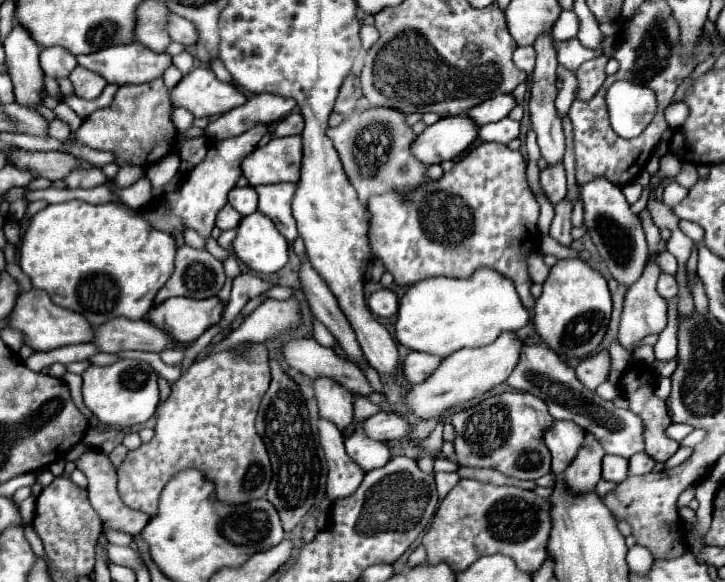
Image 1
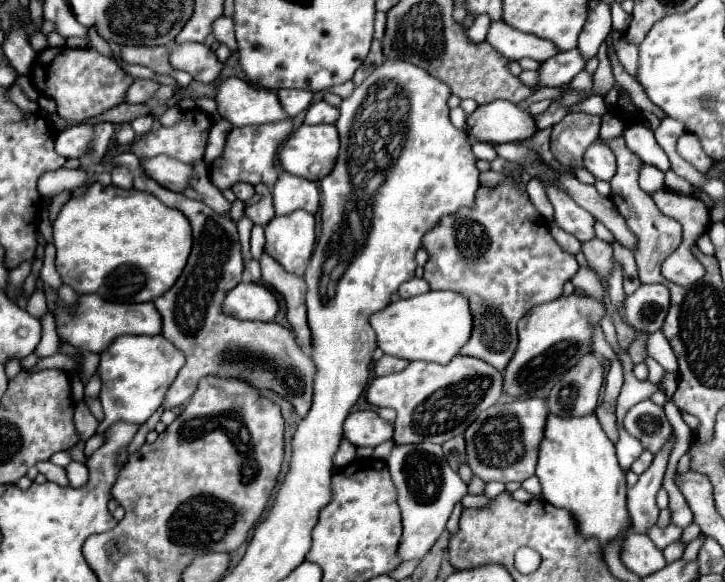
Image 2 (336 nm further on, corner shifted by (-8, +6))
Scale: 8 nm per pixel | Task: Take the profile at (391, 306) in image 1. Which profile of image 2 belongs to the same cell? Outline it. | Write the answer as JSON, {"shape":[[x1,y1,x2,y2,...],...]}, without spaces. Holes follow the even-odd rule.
{"shape":[[412,278,412,280,408,280,408,282,404,282,404,284,400,286,398,296,400,296,400,298,412,298,412,296,424,294,424,292,428,292,428,290,430,290,430,286,428,286,428,282,426,282,424,278]]}

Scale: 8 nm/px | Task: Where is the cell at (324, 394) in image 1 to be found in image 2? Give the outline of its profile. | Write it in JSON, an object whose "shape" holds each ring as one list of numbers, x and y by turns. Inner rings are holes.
{"shape":[[266,252,260,258,260,266,262,266,262,282,274,288,286,302,286,318,294,328,296,342,302,348,310,348,310,328,306,322,306,304,304,304,306,284,302,276,292,276]]}

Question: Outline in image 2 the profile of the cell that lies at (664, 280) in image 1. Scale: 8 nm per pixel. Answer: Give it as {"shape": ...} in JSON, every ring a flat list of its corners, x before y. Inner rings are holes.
{"shape":[[642,284,624,302,626,324,636,332,658,332,670,306,670,294,664,284]]}

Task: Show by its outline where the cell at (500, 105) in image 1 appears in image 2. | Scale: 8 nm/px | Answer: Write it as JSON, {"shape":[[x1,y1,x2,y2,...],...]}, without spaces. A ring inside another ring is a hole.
{"shape":[[568,50,568,52,560,52,552,58,548,58,546,62,542,62,540,66,540,84,542,86,552,86,552,88,560,88,564,84,570,84,570,80,584,70,586,66,586,58,582,58,580,50]]}

